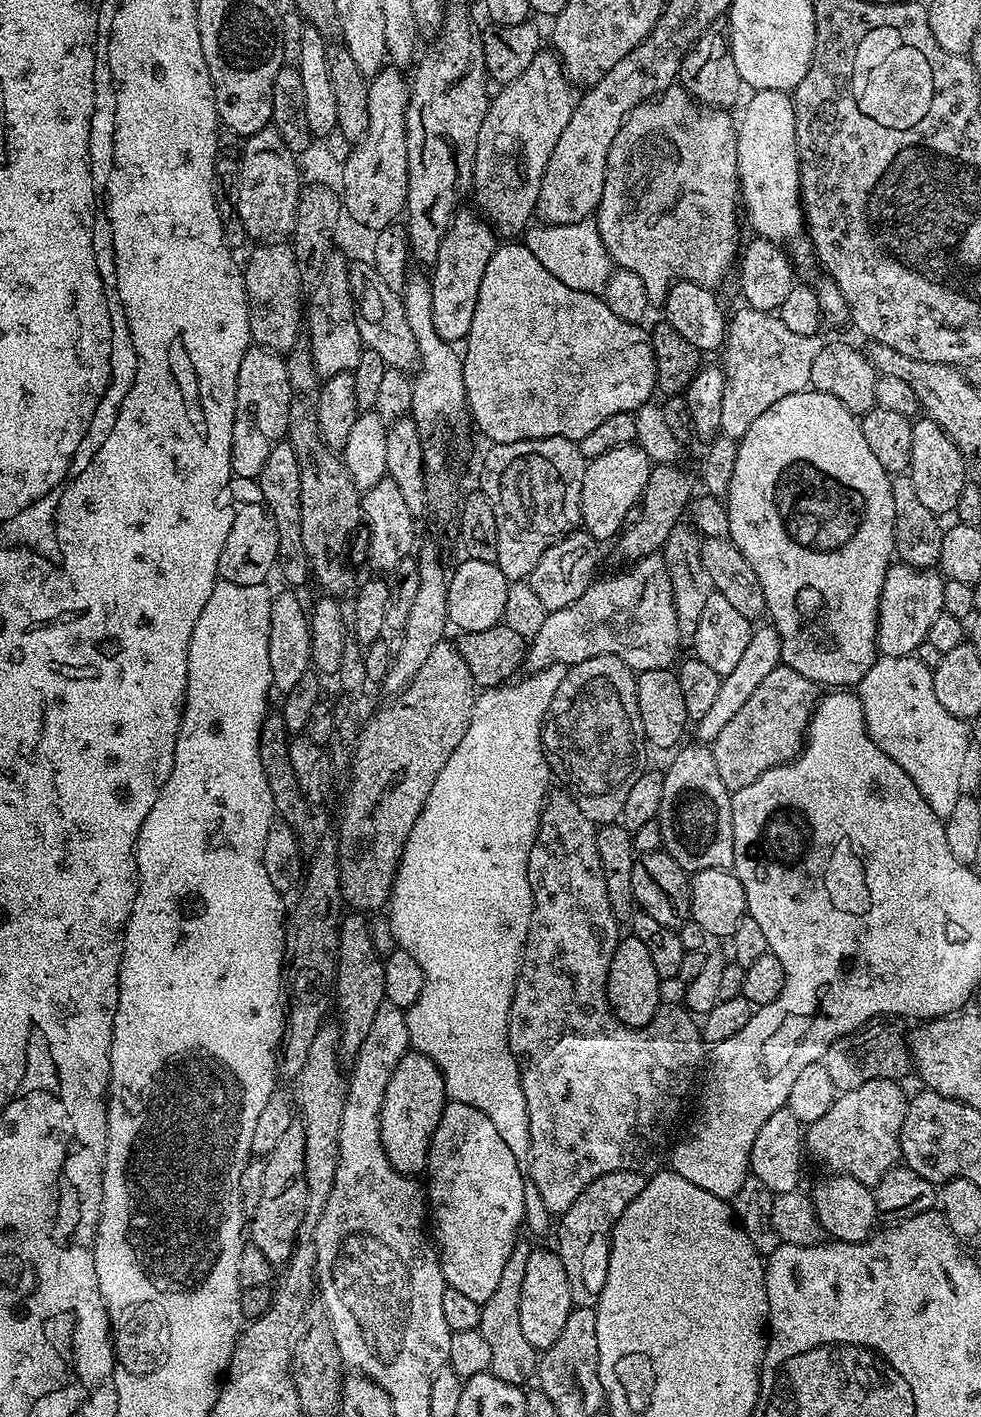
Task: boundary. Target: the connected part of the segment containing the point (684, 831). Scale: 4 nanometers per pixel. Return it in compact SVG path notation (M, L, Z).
M692 742L689 748L683 748L675 753L672 765L664 772L658 817L664 839L663 851L671 854L674 862L689 874L711 868L731 869L734 862L732 792L722 778L718 778L711 747Z

